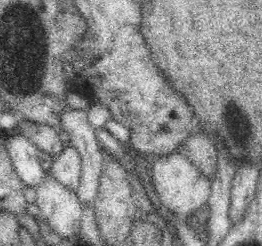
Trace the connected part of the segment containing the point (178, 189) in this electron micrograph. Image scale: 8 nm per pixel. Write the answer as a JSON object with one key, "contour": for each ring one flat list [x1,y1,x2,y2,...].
{"contour":[[169,153,156,158,152,166,151,178,155,190,163,205,168,210,179,215,188,215,197,212,197,209,208,204,212,179,205,177,187,157,181,153]]}

